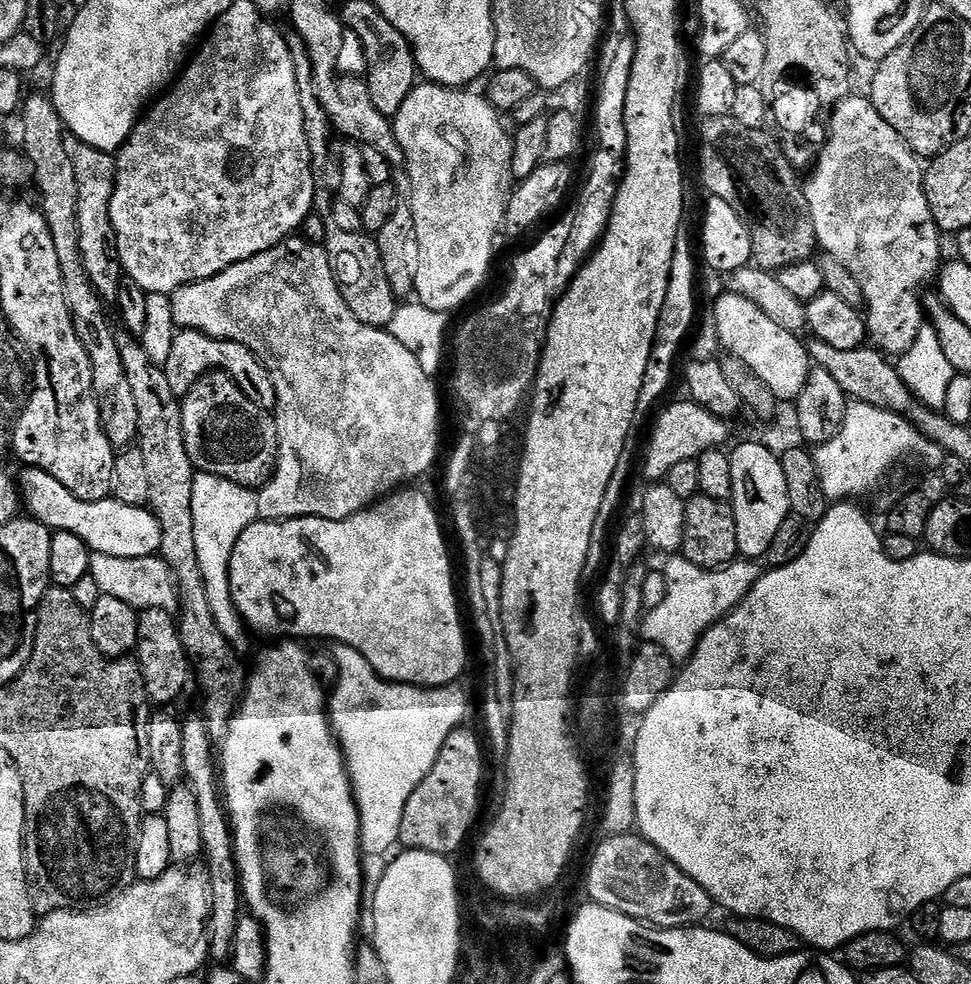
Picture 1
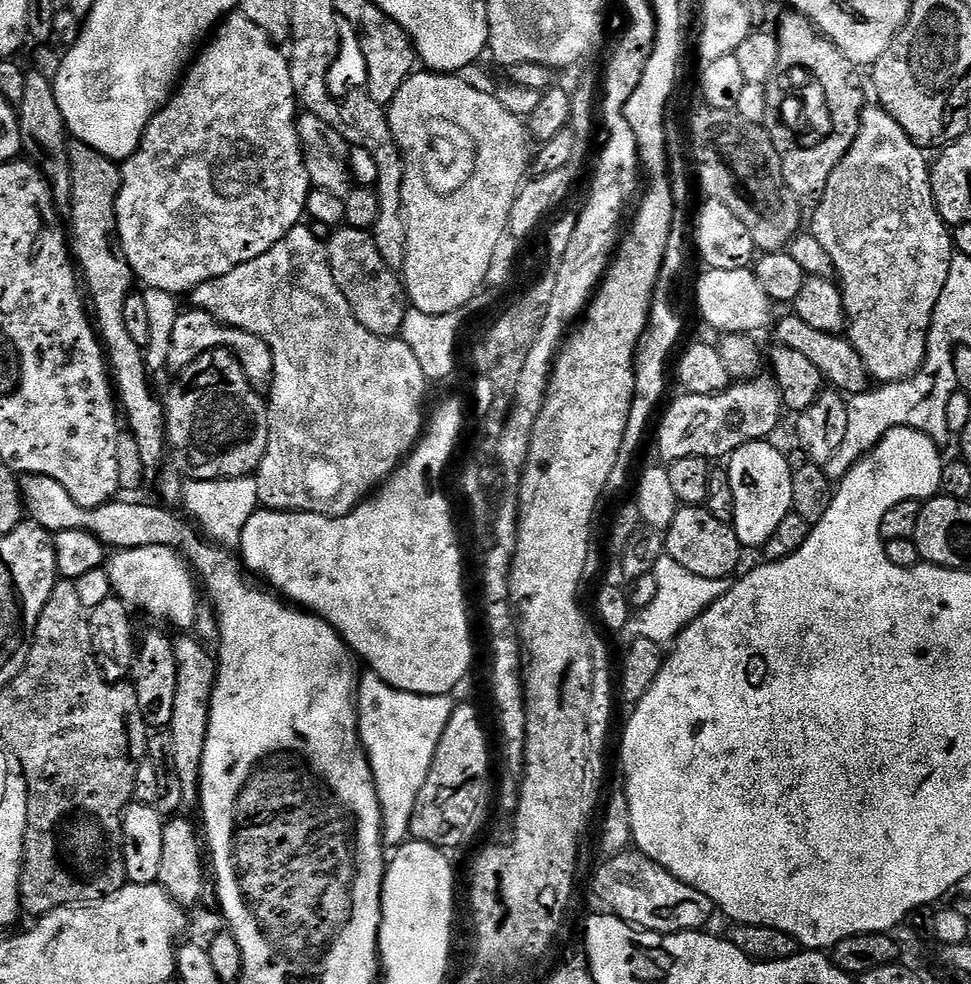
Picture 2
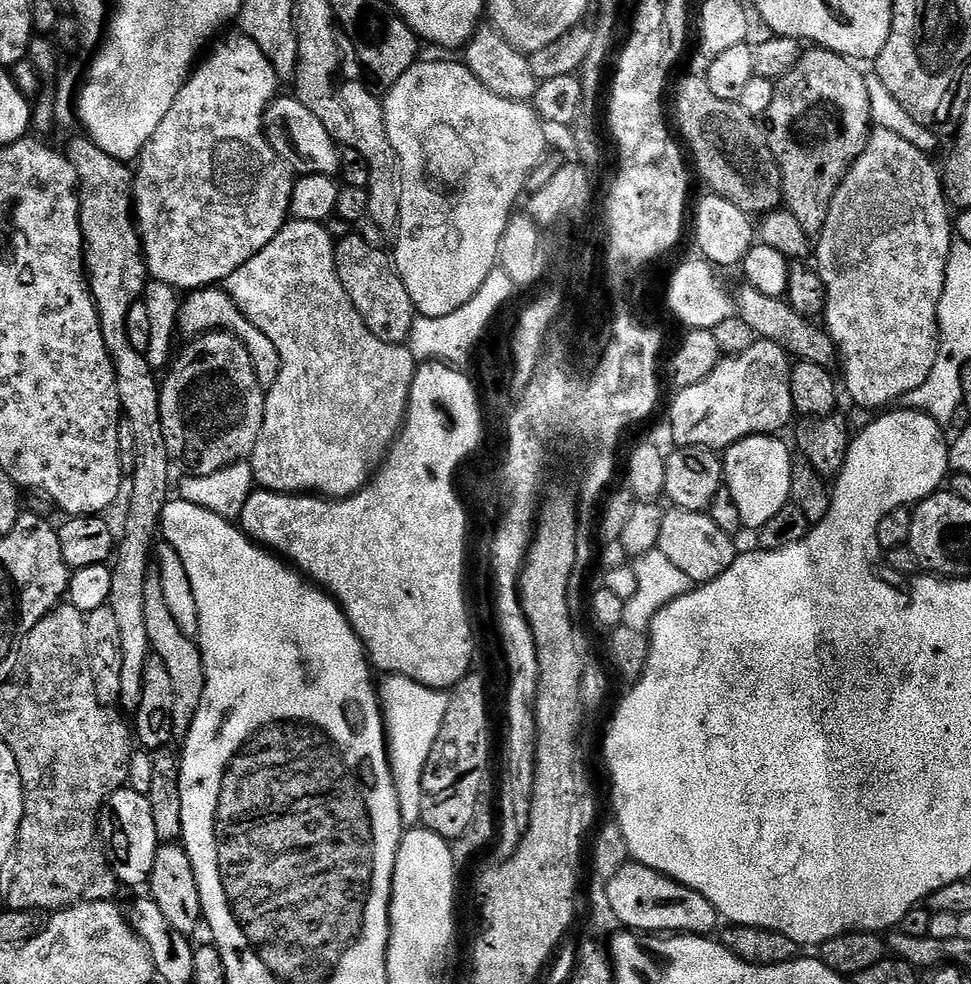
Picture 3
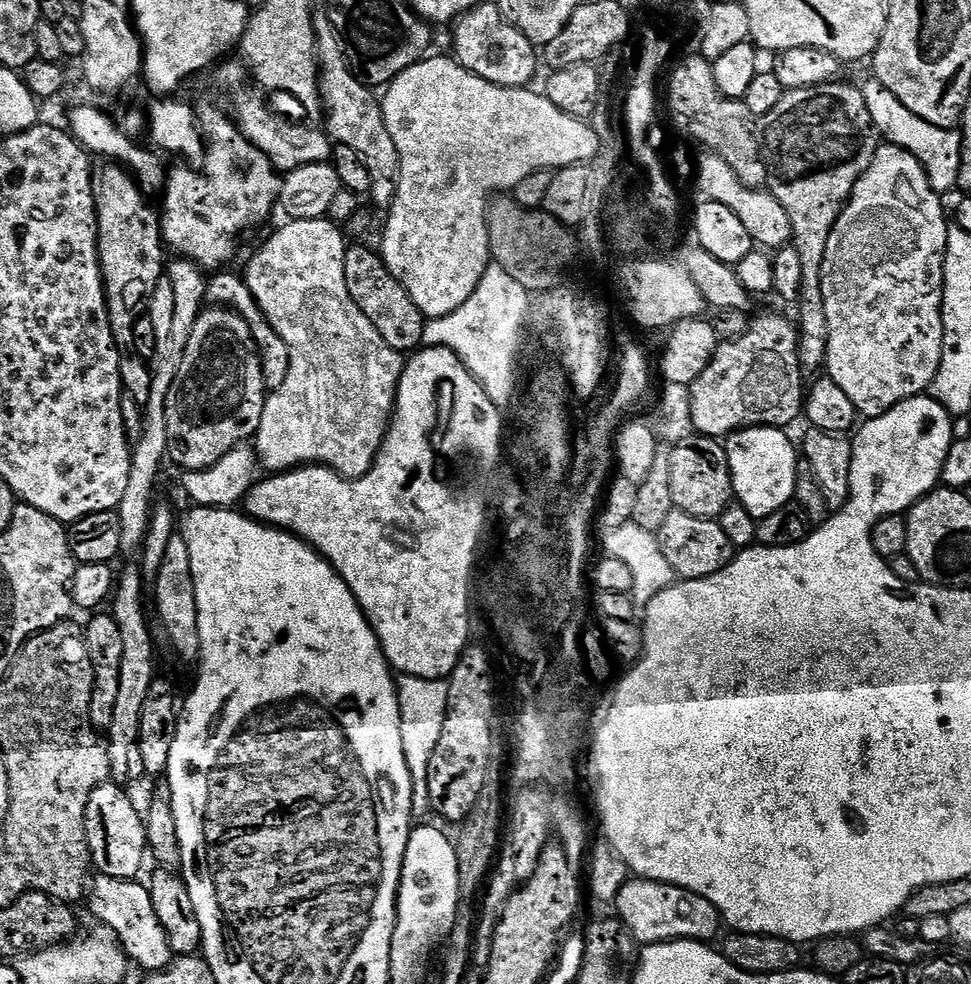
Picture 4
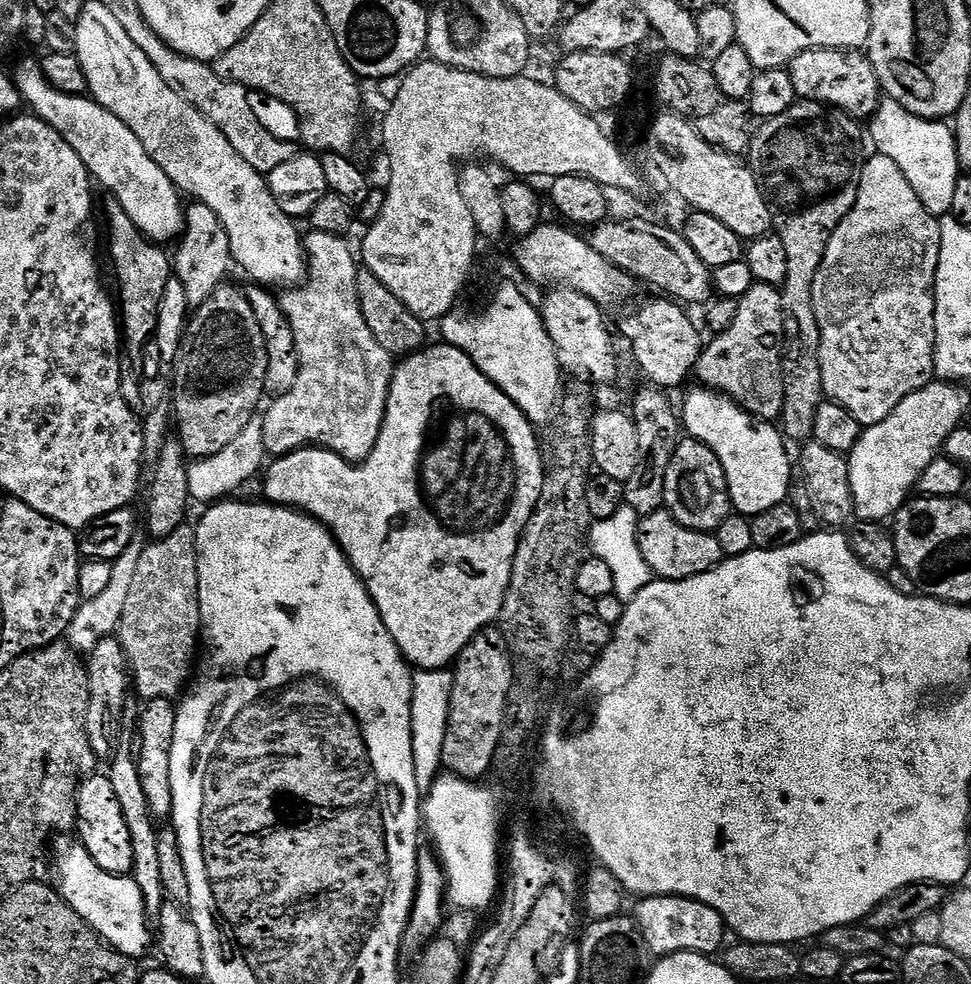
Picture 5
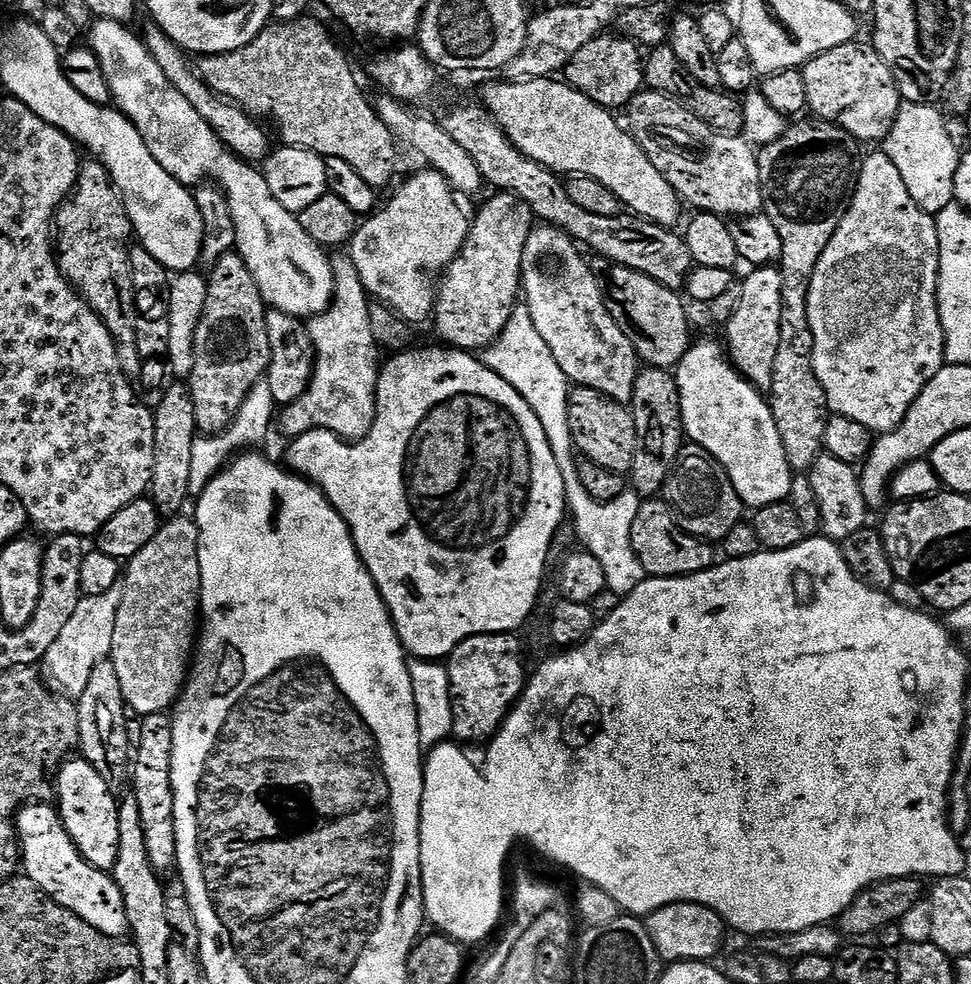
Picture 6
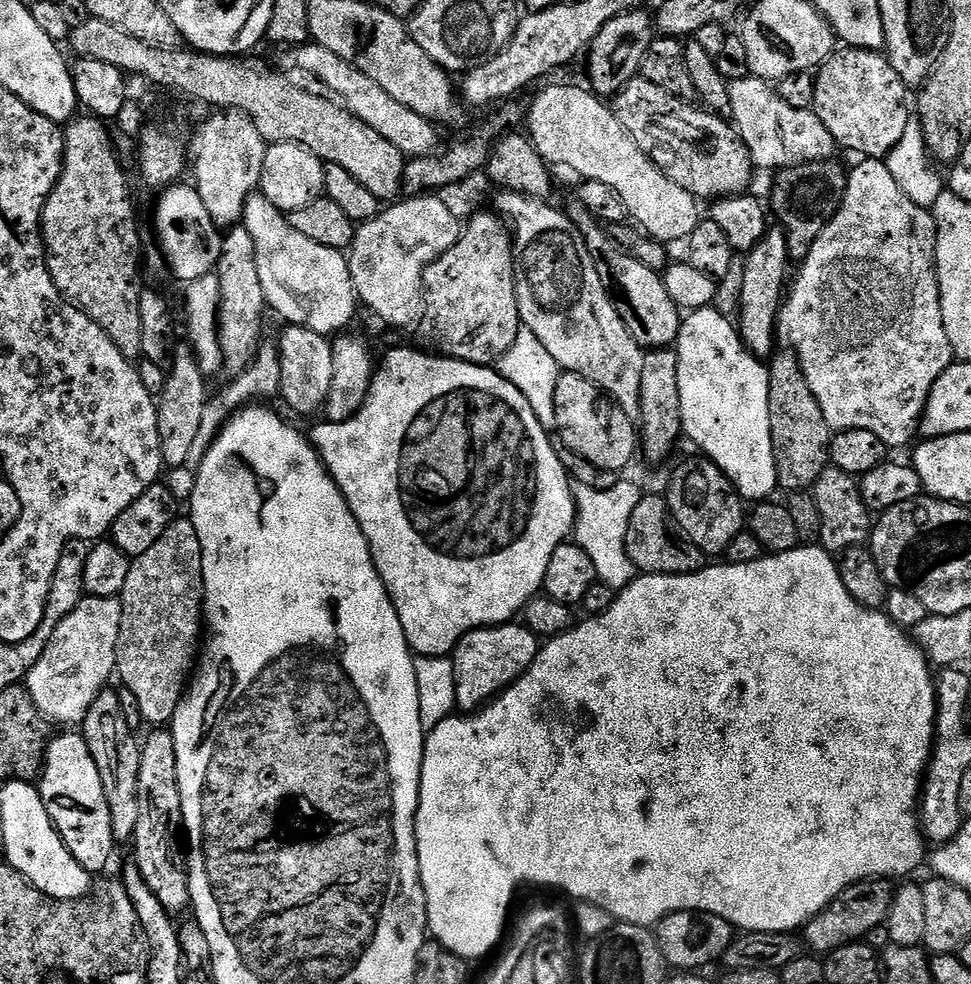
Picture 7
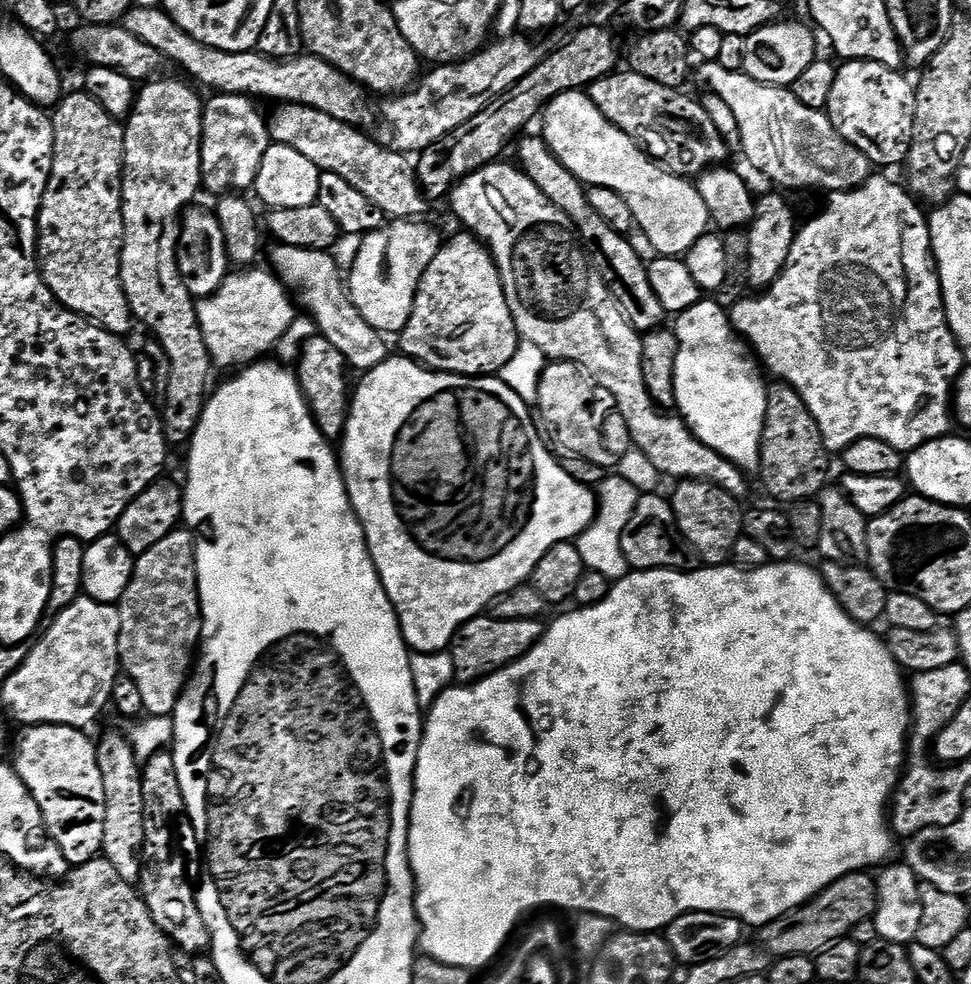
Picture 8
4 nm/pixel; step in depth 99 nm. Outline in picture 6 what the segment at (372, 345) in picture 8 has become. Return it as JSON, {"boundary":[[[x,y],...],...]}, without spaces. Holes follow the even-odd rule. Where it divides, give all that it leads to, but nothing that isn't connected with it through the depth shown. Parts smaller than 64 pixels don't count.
{"boundary":[[[99,18],[91,22],[92,29],[88,32],[86,44],[96,55],[98,62],[102,62],[102,74],[106,74],[106,82],[112,95],[111,103],[137,128],[147,149],[167,174],[187,186],[199,186],[211,181],[223,192],[228,200],[230,214],[233,215],[234,230],[237,231],[235,251],[239,252],[246,262],[250,274],[254,274],[254,282],[258,282],[260,297],[265,305],[269,309],[303,320],[326,311],[332,303],[332,291],[336,289],[332,262],[329,253],[321,248],[318,242],[314,242],[314,238],[310,238],[306,230],[302,230],[299,215],[286,210],[286,206],[282,206],[282,202],[278,202],[278,198],[270,194],[270,186],[266,186],[266,178],[259,167],[241,160],[239,156],[233,156],[224,147],[206,118],[202,118],[202,114],[198,114],[198,110],[194,110],[194,106],[190,106],[190,102],[186,102],[186,98],[182,98],[182,94],[178,94],[178,90],[170,86],[166,74],[162,74],[158,62],[154,62],[143,39],[137,33],[135,36],[129,25]]]}

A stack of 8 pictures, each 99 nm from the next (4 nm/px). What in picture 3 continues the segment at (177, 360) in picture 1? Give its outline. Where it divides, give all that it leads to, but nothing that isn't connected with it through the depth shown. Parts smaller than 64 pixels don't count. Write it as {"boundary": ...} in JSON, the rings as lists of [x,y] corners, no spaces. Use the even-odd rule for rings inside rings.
{"boundary":[[[213,286],[189,291],[183,297],[180,305],[176,326],[179,335],[188,336],[187,338],[195,338],[205,332],[221,330],[234,334],[238,338],[238,342],[242,342],[242,346],[246,346],[246,350],[254,362],[258,382],[263,388],[266,390],[273,388],[278,382],[278,374],[282,370],[282,358],[278,358],[278,350],[275,348],[274,342],[270,342],[270,338],[266,338],[266,334],[262,334],[262,330],[258,330],[258,326],[254,326],[254,322],[250,322],[246,318],[246,314],[242,314],[238,310],[238,306],[234,306],[234,302],[223,287]]]}

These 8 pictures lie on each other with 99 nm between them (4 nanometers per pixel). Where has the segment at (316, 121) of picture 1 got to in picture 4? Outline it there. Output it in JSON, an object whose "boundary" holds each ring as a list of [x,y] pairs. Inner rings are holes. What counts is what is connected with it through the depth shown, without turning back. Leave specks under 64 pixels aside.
{"boundary":[[[364,244],[351,245],[344,254],[343,270],[350,298],[369,318],[383,341],[401,354],[415,351],[423,343],[426,320],[404,287],[386,270],[379,253],[364,247]]]}

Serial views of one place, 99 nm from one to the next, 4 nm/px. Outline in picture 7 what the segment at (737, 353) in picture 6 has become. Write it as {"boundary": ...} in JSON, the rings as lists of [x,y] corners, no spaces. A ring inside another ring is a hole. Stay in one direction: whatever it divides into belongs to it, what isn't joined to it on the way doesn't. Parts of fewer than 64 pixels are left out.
{"boundary":[[[779,226],[769,227],[758,243],[752,247],[752,251],[743,257],[743,260],[738,331],[744,340],[744,345],[752,355],[768,358],[773,355],[774,349],[777,347],[775,344],[778,344],[776,317],[780,314],[782,297],[786,292],[786,281],[789,279],[790,257],[787,232]],[[784,279],[786,279],[785,284]]]}

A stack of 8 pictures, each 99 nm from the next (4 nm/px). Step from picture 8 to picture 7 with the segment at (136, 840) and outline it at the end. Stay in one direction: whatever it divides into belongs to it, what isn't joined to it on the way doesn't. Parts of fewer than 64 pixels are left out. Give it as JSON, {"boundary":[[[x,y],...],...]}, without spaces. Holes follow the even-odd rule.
{"boundary":[[[105,690],[94,698],[82,723],[82,735],[98,774],[102,774],[102,790],[106,790],[106,806],[110,806],[110,822],[117,845],[131,841],[134,826],[138,826],[138,766],[141,745],[132,737],[133,725],[129,724],[120,705],[119,691]]]}

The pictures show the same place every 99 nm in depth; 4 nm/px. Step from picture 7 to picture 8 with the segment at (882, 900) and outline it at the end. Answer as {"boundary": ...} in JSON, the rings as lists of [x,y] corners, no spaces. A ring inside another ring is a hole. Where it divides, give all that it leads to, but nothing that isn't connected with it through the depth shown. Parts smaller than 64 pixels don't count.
{"boundary":[[[867,871],[851,872],[826,886],[802,906],[774,918],[758,932],[758,943],[773,958],[782,956],[817,957],[836,940],[848,938],[854,926],[873,919],[876,914],[876,881]]]}

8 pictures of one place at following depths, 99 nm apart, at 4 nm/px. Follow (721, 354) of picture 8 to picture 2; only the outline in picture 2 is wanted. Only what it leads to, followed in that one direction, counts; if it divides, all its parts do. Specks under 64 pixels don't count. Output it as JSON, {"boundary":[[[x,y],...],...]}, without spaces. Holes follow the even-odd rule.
{"boundary":[[[752,440],[727,457],[726,471],[734,489],[734,514],[730,523],[738,534],[741,549],[763,549],[770,534],[778,530],[782,518],[792,511],[793,465],[788,464],[788,460],[789,457],[776,450],[768,440]]]}

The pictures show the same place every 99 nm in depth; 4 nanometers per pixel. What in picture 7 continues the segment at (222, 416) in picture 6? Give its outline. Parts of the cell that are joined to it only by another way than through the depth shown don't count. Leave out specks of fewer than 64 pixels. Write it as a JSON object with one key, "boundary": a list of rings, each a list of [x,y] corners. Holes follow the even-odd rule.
{"boundary":[[[243,226],[231,227],[223,233],[215,273],[220,287],[220,313],[216,319],[216,329],[224,359],[223,371],[239,374],[250,367],[259,350],[260,336],[263,334],[263,310],[266,307],[262,281],[258,278],[254,240]]]}

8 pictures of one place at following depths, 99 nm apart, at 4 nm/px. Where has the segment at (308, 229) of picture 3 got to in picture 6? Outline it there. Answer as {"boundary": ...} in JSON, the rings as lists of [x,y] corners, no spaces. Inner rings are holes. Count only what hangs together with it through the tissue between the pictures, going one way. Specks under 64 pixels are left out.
{"boundary":[[[333,255],[331,262],[336,287],[332,291],[332,303],[326,311],[307,321],[308,333],[316,347],[312,381],[302,398],[283,405],[278,416],[278,428],[288,438],[321,428],[355,442],[364,438],[376,417],[376,387],[382,367],[382,352],[371,329],[370,297],[362,286],[362,278],[358,278],[351,255]]]}

